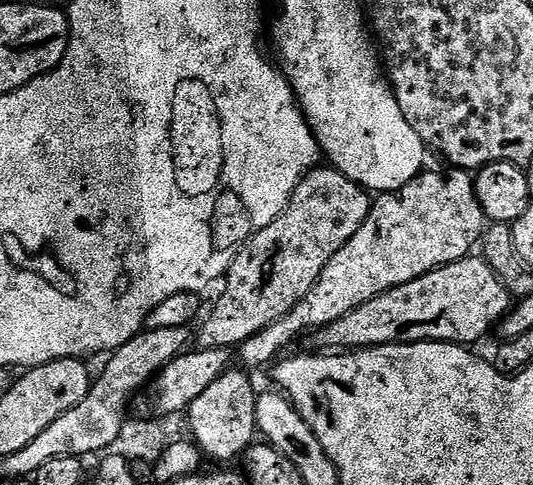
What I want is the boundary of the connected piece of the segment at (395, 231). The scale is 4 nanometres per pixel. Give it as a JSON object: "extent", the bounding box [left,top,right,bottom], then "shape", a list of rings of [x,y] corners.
{"extent":[238,169,486,369],"shape":[[[464,169],[447,170],[425,170],[402,189],[381,194],[362,229],[334,253],[314,289],[286,317],[240,344],[238,354],[245,363],[241,364],[248,369],[271,368],[287,352],[284,350],[307,331],[321,331],[358,309],[358,305],[366,305],[366,301],[374,301],[374,297],[390,289],[398,289],[398,285],[406,285],[434,269],[469,258],[471,251],[468,250],[481,242],[486,230],[484,210],[473,176]]]}

